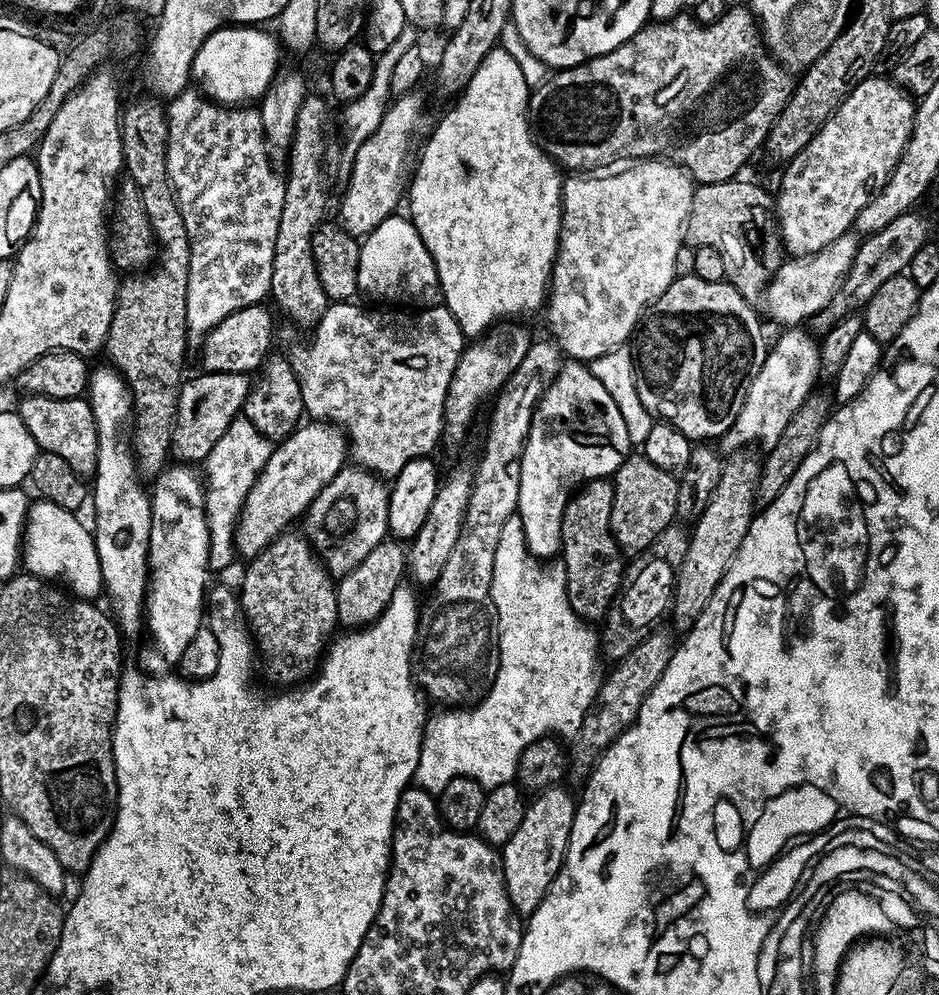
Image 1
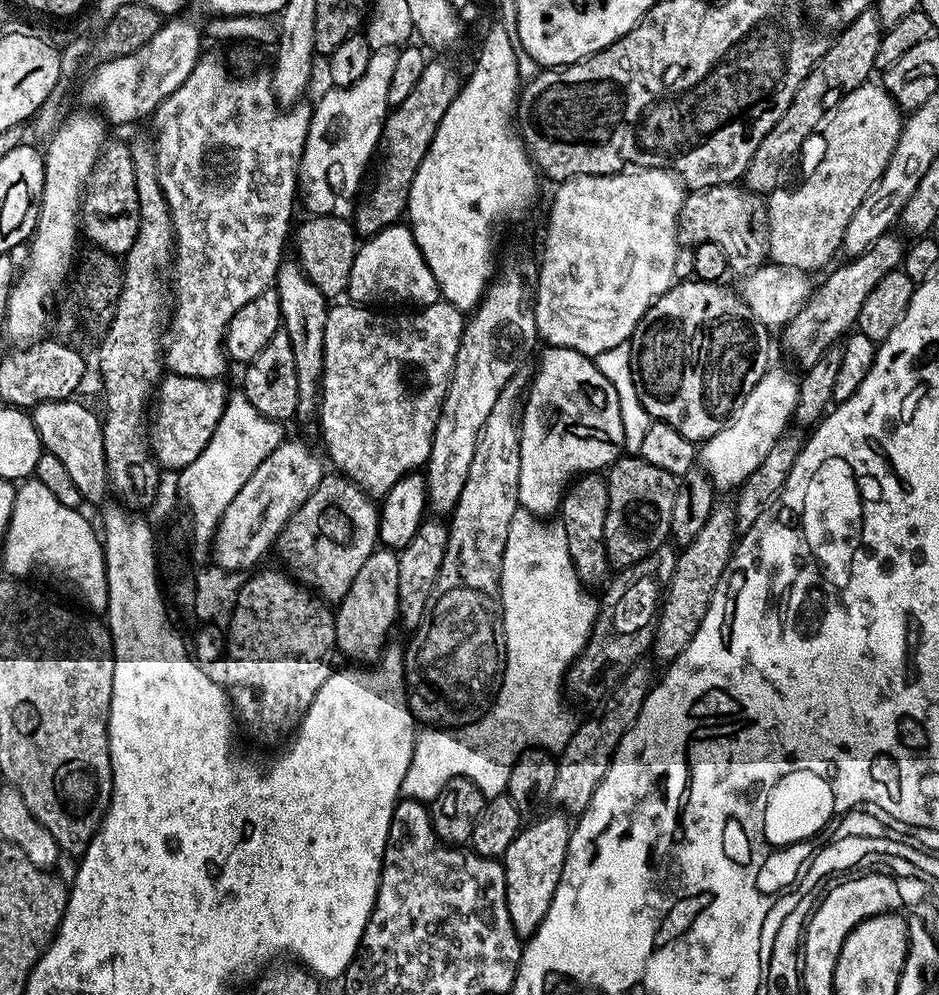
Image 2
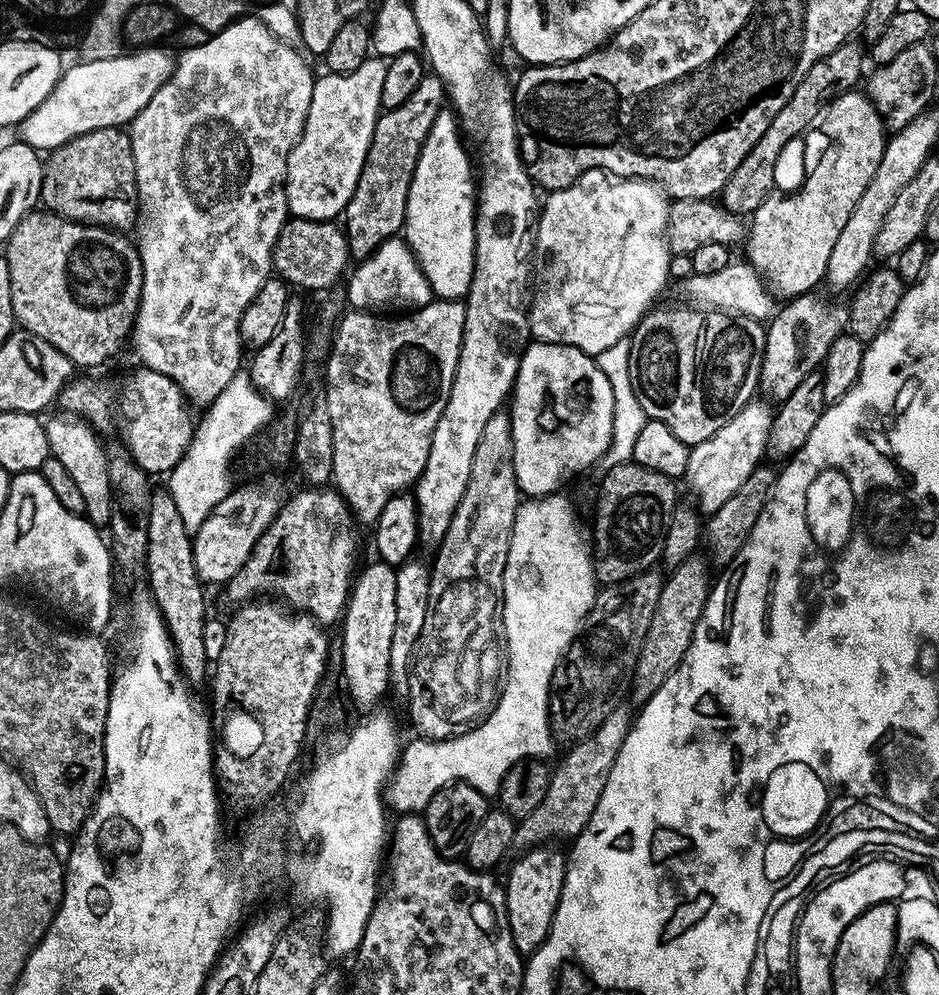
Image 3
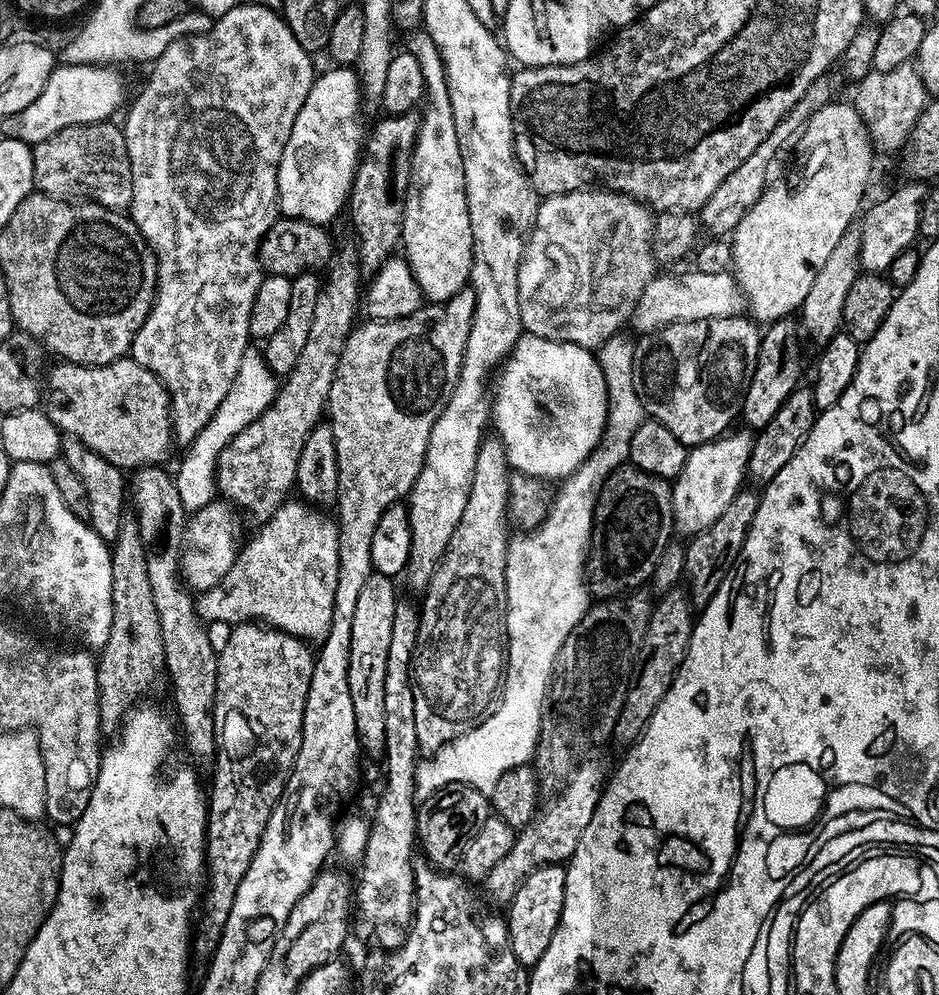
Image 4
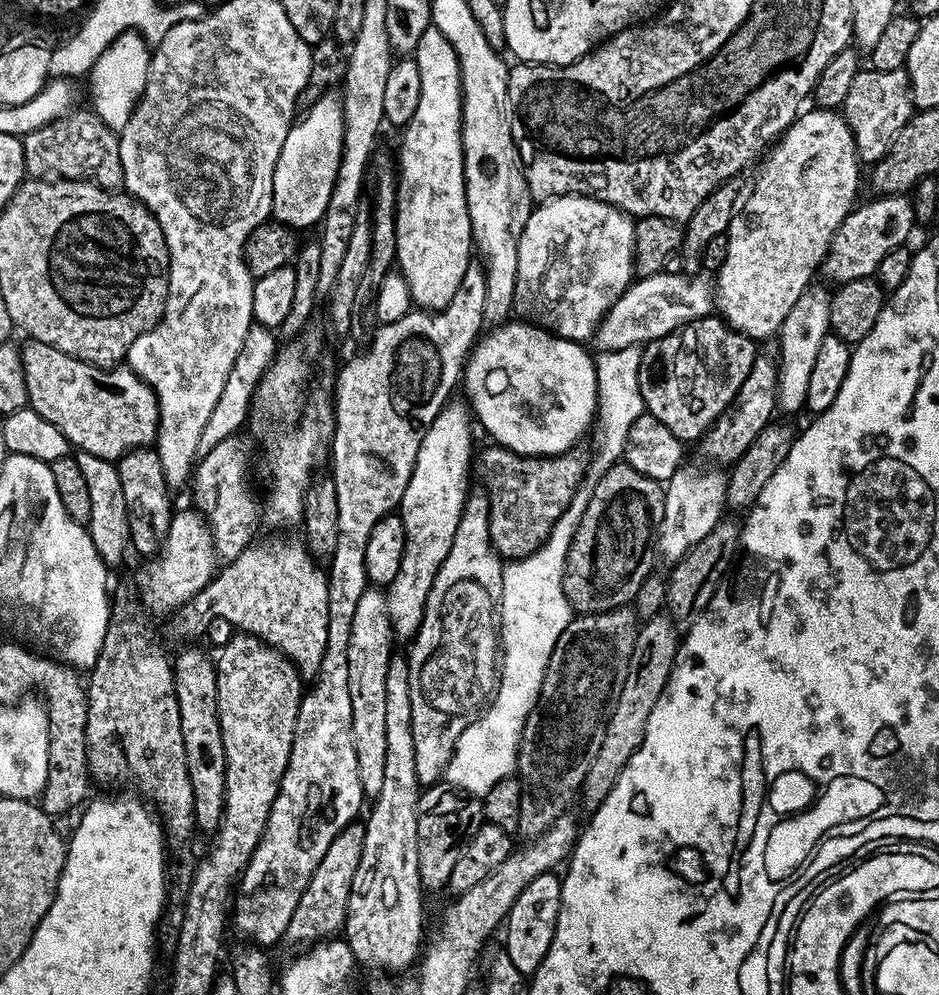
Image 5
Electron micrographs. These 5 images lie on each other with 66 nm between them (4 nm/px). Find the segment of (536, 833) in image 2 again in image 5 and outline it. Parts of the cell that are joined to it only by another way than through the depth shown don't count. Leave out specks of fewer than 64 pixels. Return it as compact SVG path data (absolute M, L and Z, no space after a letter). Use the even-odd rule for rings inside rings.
M555 871L546 874L538 874L538 878L531 880L518 894L514 906L510 906L510 914L503 921L502 933L504 932L503 955L514 962L514 967L525 978L535 976L538 966L550 954L550 942L554 942L554 930L558 926L558 914L562 902L562 880Z

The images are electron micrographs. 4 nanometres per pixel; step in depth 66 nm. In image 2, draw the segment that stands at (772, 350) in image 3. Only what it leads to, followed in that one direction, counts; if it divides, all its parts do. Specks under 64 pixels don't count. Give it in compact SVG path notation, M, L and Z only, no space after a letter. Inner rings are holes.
M889 234L878 238L872 248L867 248L861 256L849 259L849 264L841 268L833 267L824 282L809 295L808 301L790 318L790 322L784 325L784 348L800 363L801 369L814 366L822 354L826 354L828 348L837 342L843 341L849 332L856 328L856 319L862 310L862 302L886 278L886 274L897 271L904 263L905 241L900 241L895 234Z

